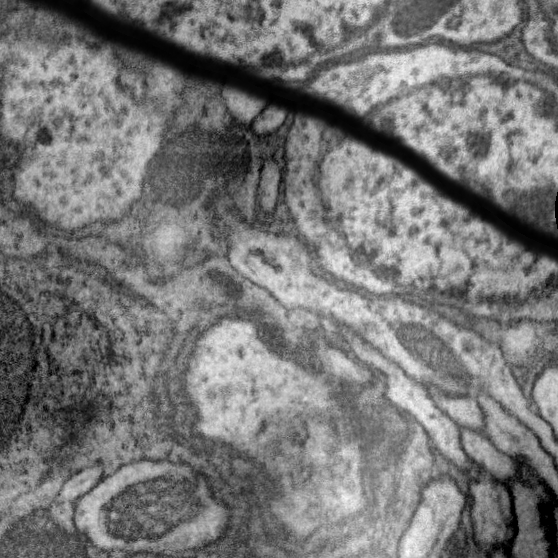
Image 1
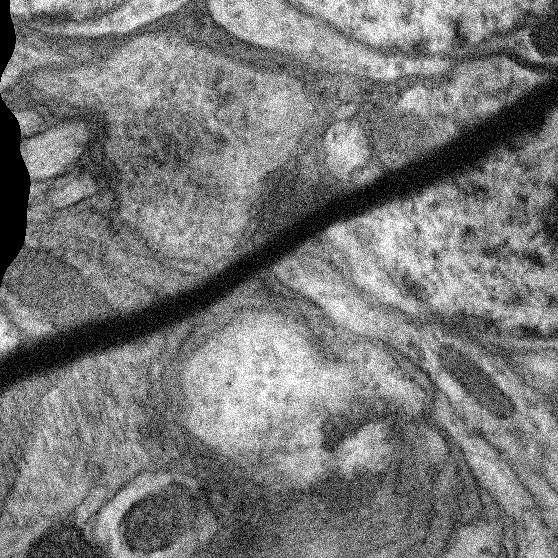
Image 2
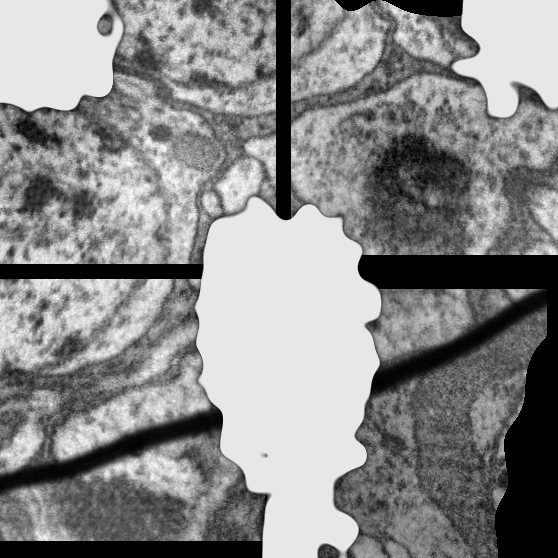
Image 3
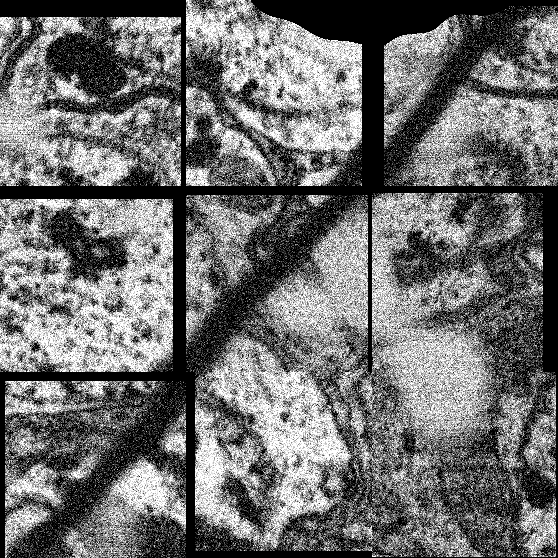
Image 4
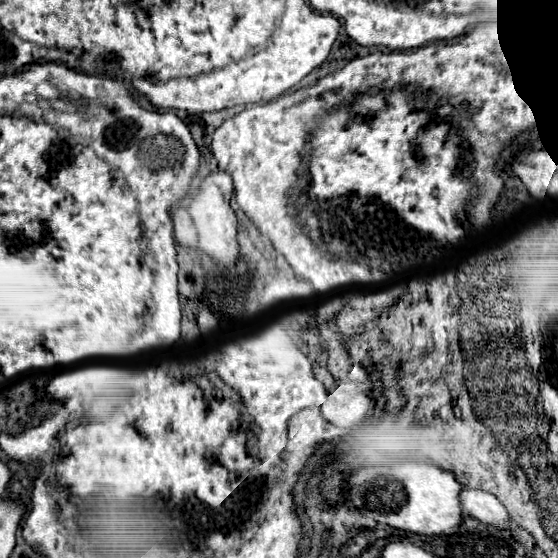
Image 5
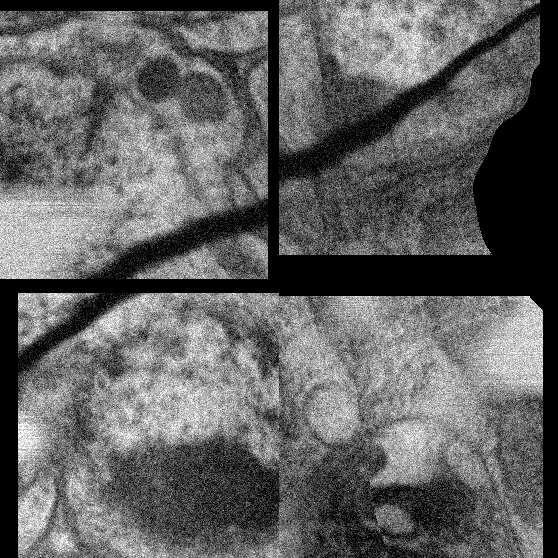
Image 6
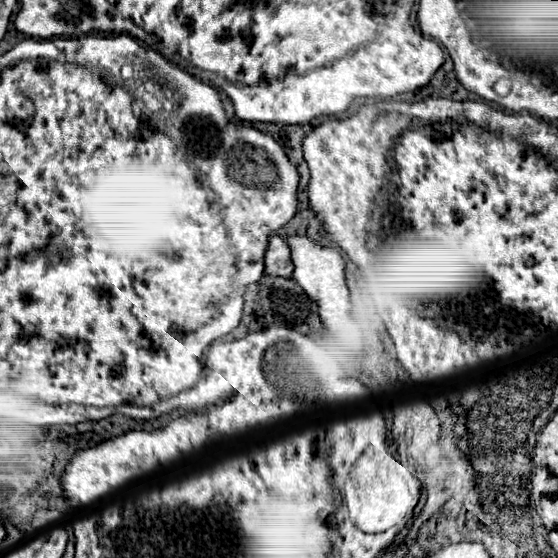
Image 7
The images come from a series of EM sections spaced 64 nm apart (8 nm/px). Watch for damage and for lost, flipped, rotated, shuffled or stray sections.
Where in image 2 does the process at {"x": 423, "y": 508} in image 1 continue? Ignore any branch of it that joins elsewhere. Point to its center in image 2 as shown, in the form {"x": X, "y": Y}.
{"x": 475, "y": 548}

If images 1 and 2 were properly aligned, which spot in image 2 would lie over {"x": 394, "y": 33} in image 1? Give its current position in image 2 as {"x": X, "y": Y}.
{"x": 533, "y": 47}

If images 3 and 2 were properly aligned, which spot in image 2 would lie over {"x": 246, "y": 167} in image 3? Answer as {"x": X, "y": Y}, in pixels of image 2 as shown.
{"x": 339, "y": 136}

